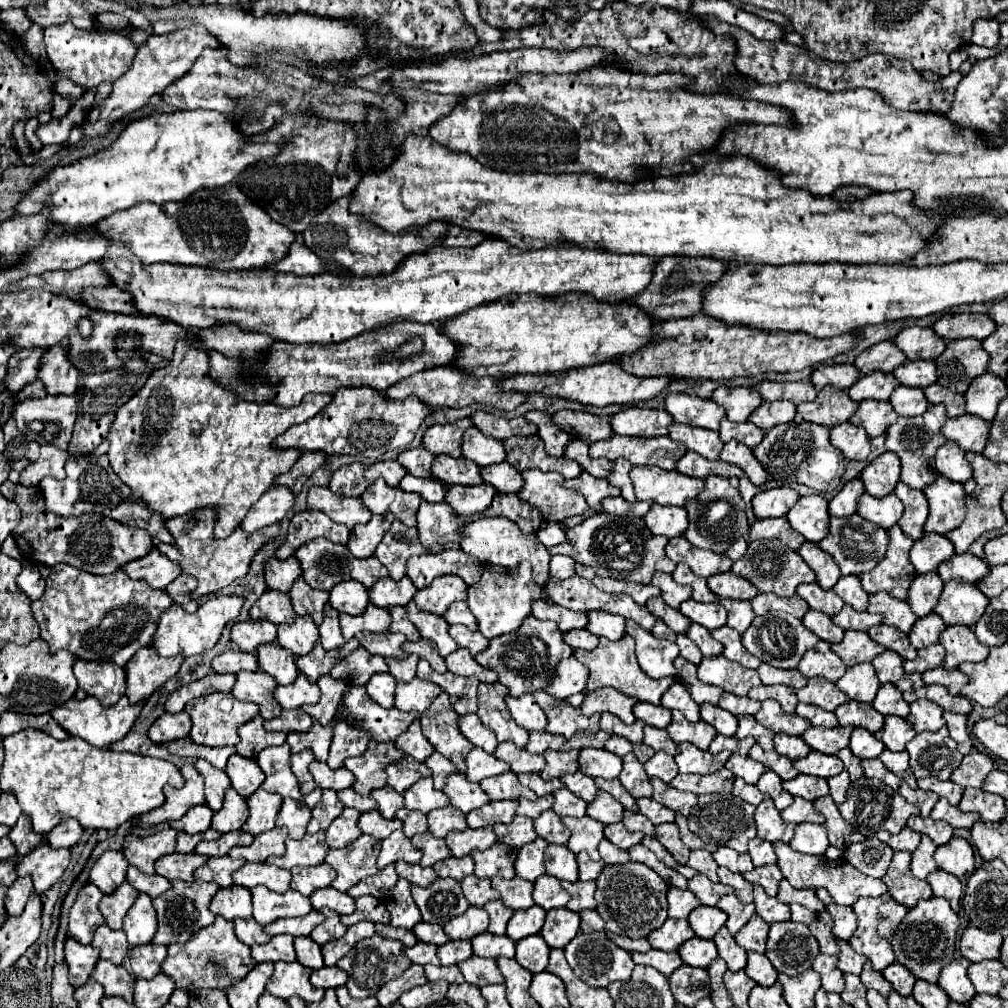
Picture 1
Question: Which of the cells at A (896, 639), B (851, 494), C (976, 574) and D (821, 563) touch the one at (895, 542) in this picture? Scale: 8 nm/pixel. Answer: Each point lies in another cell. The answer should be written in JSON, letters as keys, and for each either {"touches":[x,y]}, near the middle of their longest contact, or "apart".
{"A":"apart","B":"apart","C":"apart","D":"apart"}

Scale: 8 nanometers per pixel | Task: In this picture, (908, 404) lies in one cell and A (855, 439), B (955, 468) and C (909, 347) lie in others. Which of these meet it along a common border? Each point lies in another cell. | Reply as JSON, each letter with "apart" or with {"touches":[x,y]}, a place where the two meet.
{"A":"apart","B":"apart","C":"apart"}

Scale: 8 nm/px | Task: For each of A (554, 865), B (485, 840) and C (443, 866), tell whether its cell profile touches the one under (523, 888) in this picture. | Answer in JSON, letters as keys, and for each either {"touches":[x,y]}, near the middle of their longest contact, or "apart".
{"A":"apart","B":"apart","C":"apart"}

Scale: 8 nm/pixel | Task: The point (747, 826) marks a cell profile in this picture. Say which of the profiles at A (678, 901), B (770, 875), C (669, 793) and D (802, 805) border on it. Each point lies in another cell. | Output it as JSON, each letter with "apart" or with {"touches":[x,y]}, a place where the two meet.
{"A":"apart","B":"apart","C":{"touches":[694,807]},"D":"apart"}

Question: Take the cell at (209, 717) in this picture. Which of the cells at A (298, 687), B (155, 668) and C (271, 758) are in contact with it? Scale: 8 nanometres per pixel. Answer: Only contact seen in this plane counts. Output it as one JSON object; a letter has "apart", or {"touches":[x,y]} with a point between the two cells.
{"A":"apart","B":"apart","C":"apart"}

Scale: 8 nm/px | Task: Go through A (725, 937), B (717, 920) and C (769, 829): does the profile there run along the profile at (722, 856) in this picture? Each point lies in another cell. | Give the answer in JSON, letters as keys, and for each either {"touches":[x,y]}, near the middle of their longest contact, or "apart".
{"A":"apart","B":"apart","C":"apart"}

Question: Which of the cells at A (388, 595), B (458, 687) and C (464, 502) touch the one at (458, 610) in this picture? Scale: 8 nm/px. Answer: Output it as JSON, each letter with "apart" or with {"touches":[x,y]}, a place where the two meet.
{"A":"apart","B":"apart","C":"apart"}

